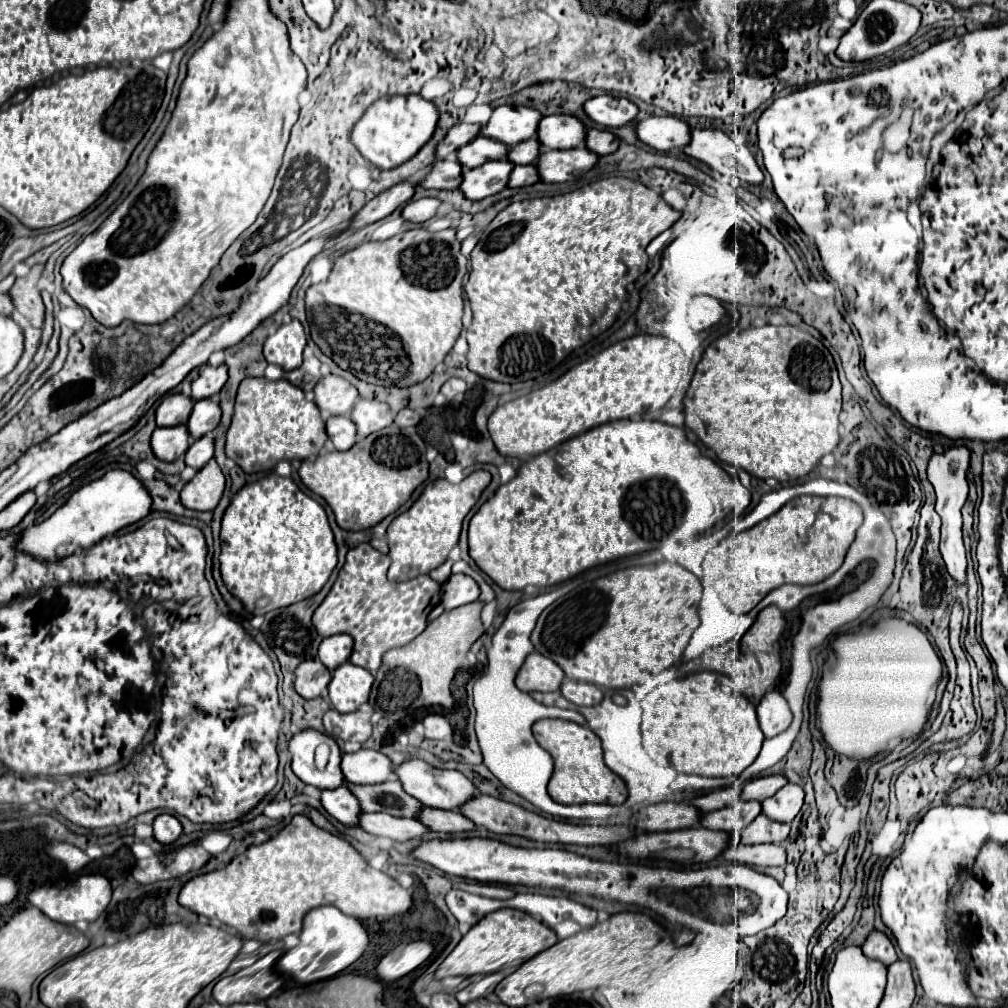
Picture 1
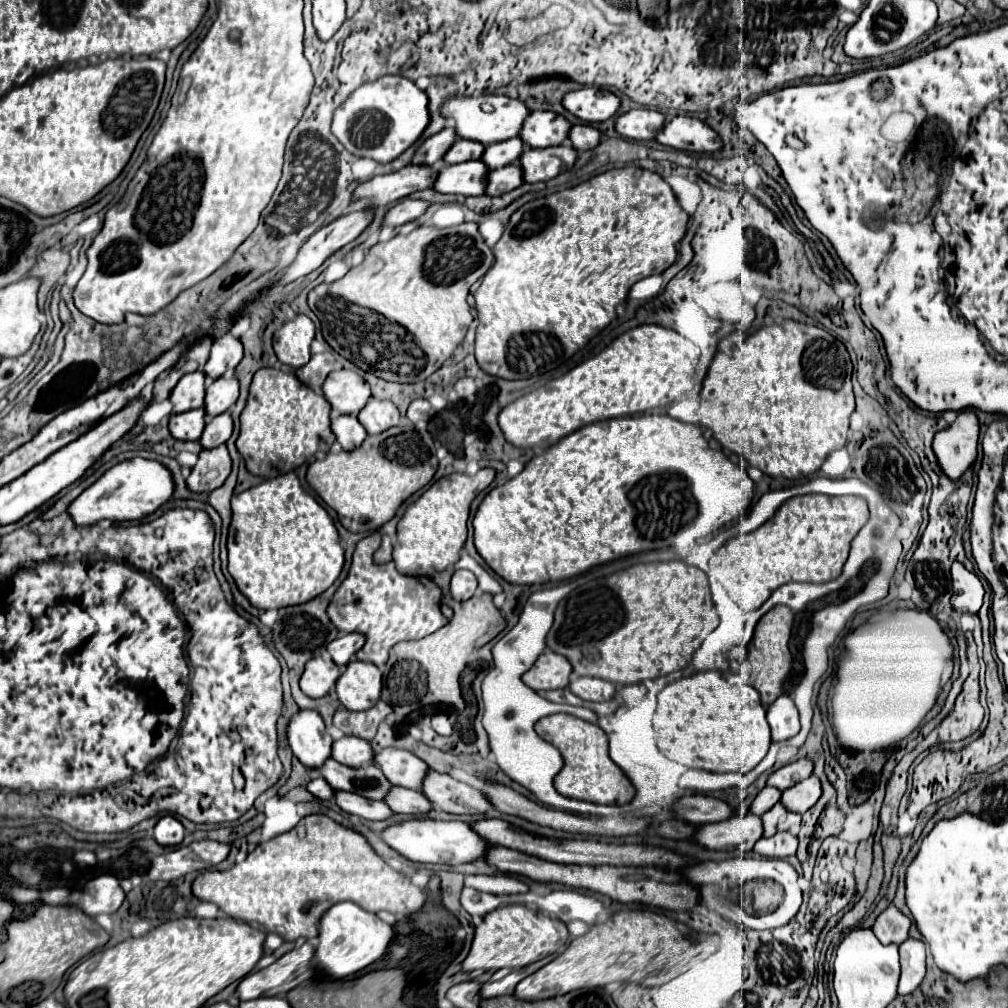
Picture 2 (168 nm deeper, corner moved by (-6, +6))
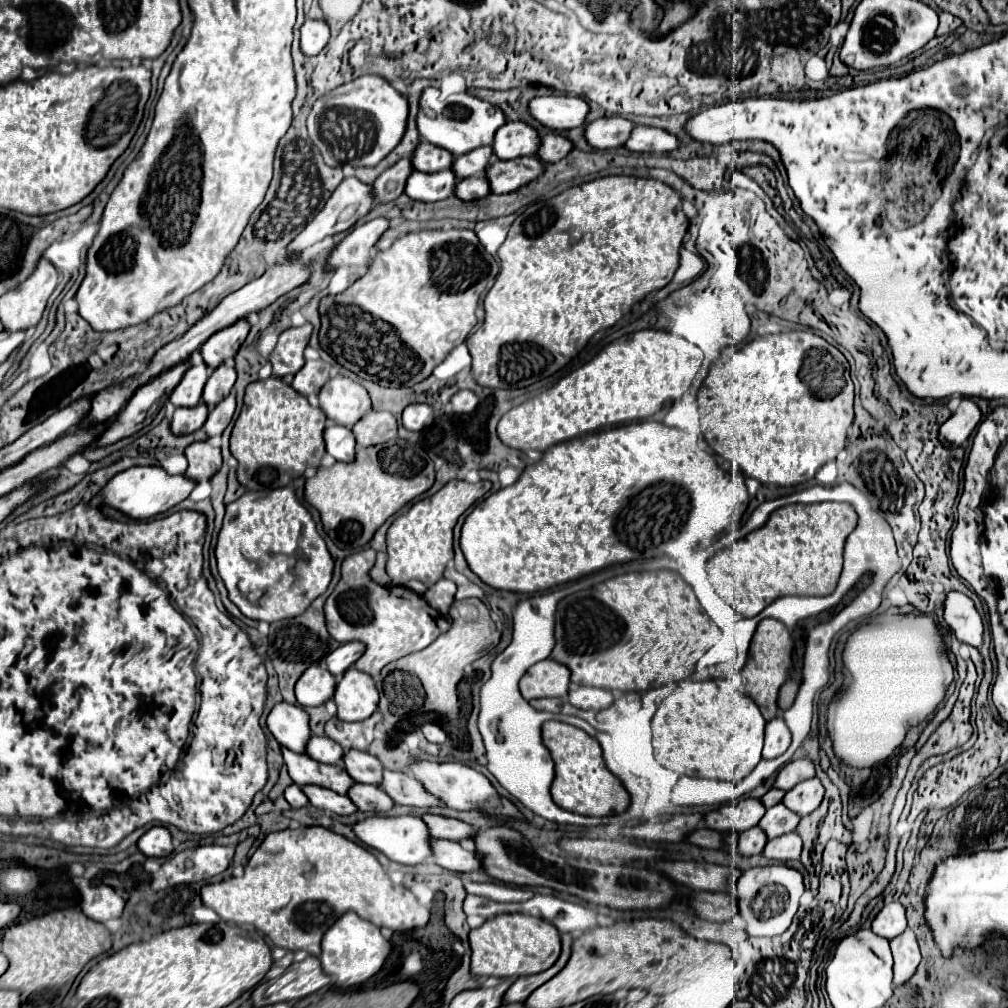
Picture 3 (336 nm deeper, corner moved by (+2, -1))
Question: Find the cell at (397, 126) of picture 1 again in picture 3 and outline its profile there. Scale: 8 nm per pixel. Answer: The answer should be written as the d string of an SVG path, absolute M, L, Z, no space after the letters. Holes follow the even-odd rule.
M361 75L315 101L311 113L307 115L307 131L311 143L321 151L329 167L345 163L353 167L371 167L397 147L405 133L407 115L407 99L383 77Z

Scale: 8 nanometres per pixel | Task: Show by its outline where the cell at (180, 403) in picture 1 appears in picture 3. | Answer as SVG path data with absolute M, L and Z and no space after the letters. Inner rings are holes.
M205 363L191 365L187 369L187 373L183 375L181 383L173 389L169 399L175 403L175 407L193 407L193 405L197 405L207 379L209 379L209 367Z

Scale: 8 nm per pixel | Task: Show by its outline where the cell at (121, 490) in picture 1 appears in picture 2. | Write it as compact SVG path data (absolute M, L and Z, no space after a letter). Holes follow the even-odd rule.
M133 458L107 470L95 484L91 484L71 502L67 512L75 526L95 526L101 520L111 522L139 520L153 514L161 504L165 504L171 498L171 494L173 494L173 478L163 464L155 460Z

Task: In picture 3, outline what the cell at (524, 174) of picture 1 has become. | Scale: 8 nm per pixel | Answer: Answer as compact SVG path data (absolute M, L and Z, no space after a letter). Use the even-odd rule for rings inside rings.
M483 175L479 177L467 177L467 179L459 179L457 181L457 193L455 197L463 199L463 201L471 201L471 199L479 199L489 195L489 185L487 179Z

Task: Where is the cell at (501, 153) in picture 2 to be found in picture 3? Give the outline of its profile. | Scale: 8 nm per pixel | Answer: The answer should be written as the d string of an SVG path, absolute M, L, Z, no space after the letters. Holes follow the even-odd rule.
M477 147L461 157L455 157L451 169L453 169L453 173L457 173L459 179L465 179L471 175L483 175L483 171L489 165L491 155L493 155L491 147Z

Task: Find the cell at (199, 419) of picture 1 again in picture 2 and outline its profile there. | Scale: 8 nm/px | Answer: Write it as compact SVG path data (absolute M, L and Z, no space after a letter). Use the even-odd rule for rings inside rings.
M221 376L207 386L205 394L205 414L215 416L227 412L239 396L239 382L233 376Z

